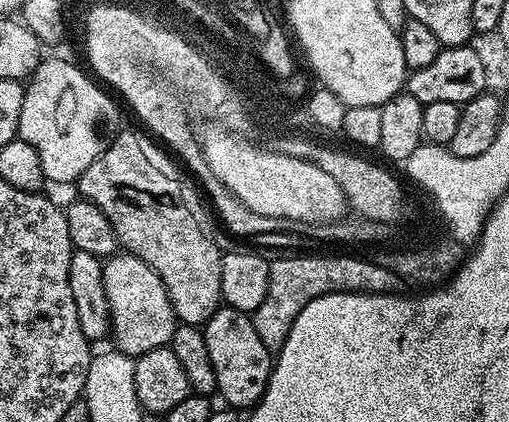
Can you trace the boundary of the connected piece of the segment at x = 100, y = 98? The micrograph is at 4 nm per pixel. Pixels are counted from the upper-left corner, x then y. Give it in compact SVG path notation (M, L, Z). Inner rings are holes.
M43 59L25 81L24 87L26 93L24 106L20 108L17 139L28 142L28 146L36 146L36 154L40 154L40 166L49 183L73 185L84 174L84 170L96 162L103 150L104 139L98 133L98 127L110 112L111 93L97 79L89 80L70 60Z

